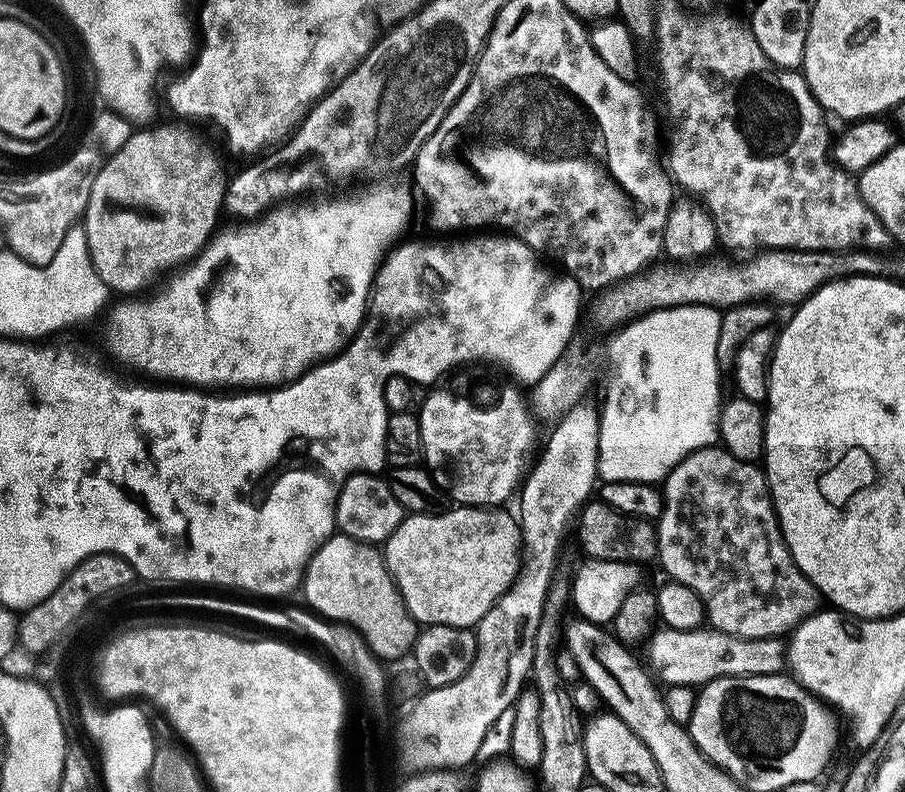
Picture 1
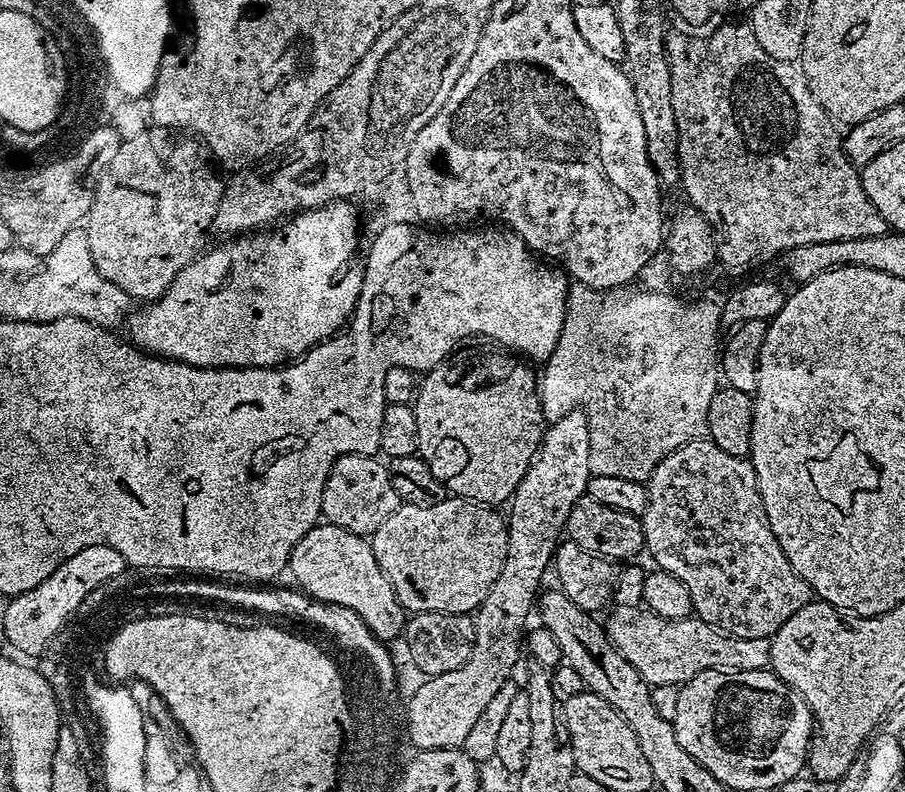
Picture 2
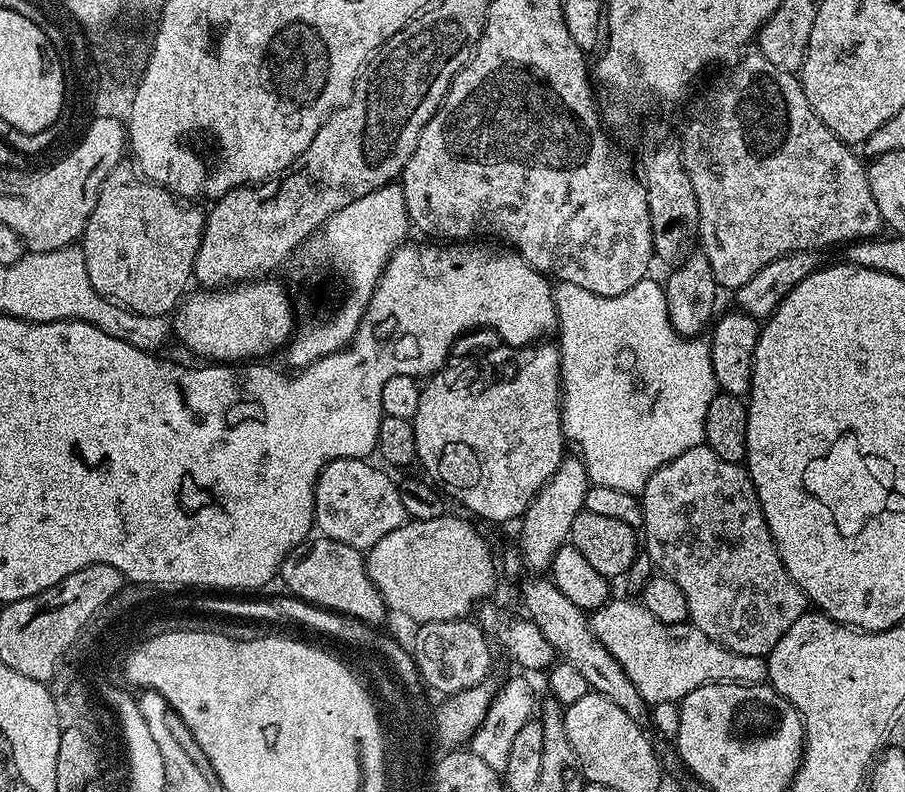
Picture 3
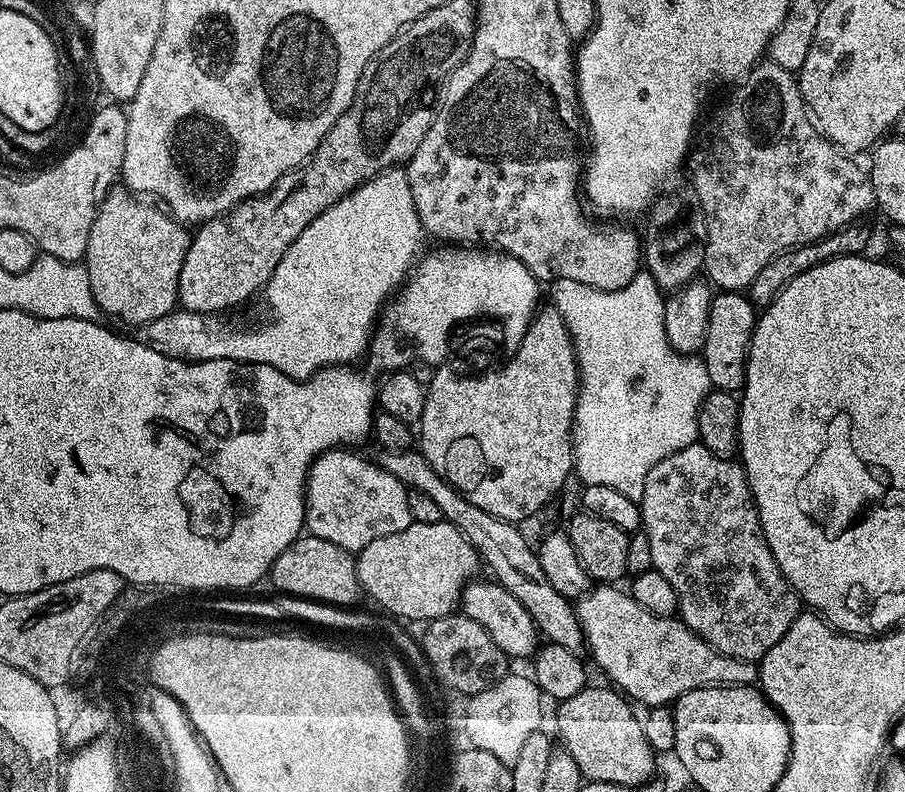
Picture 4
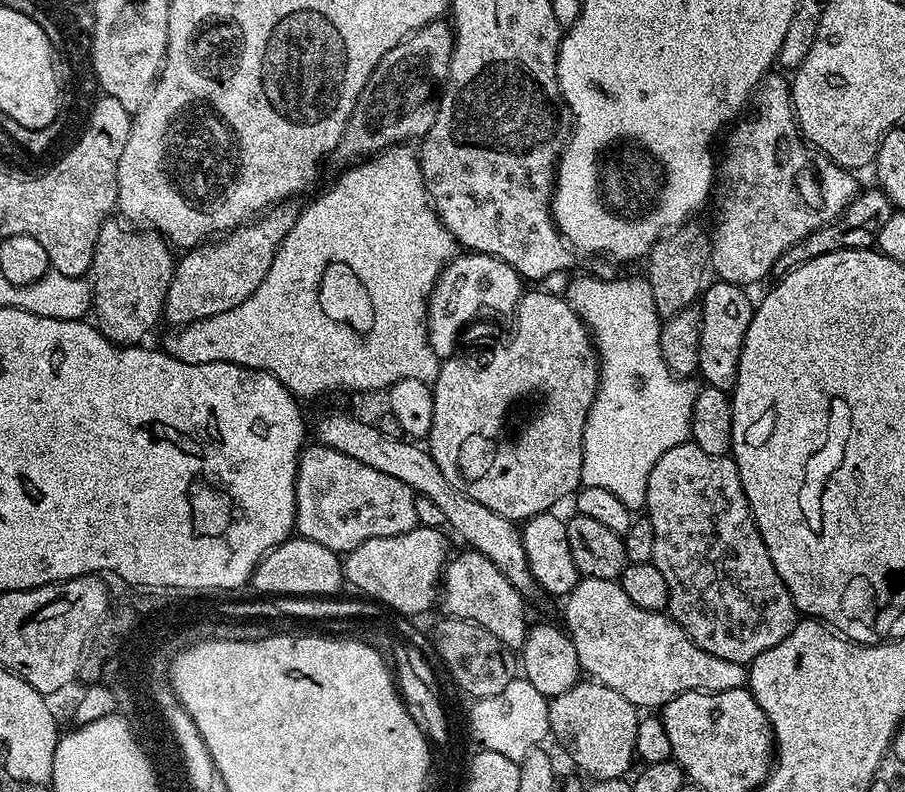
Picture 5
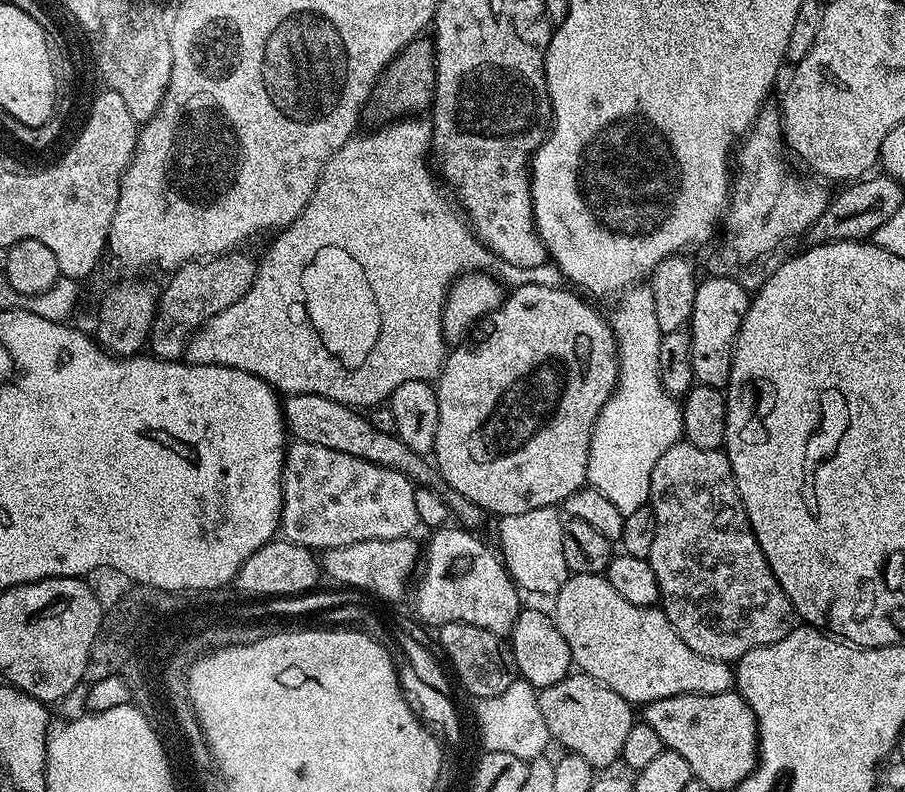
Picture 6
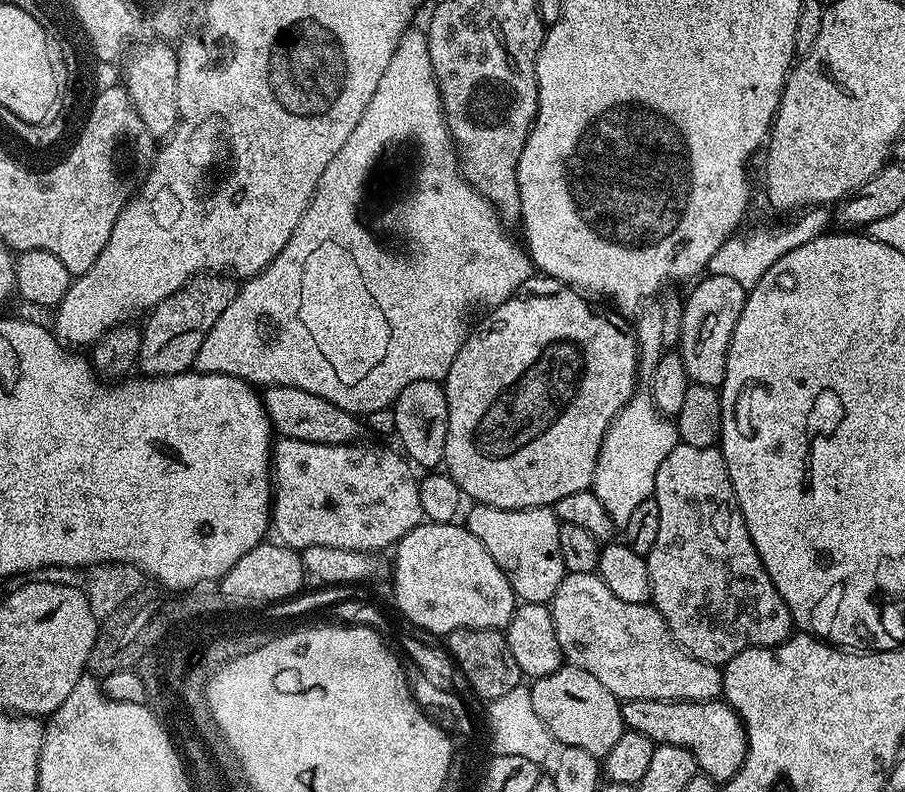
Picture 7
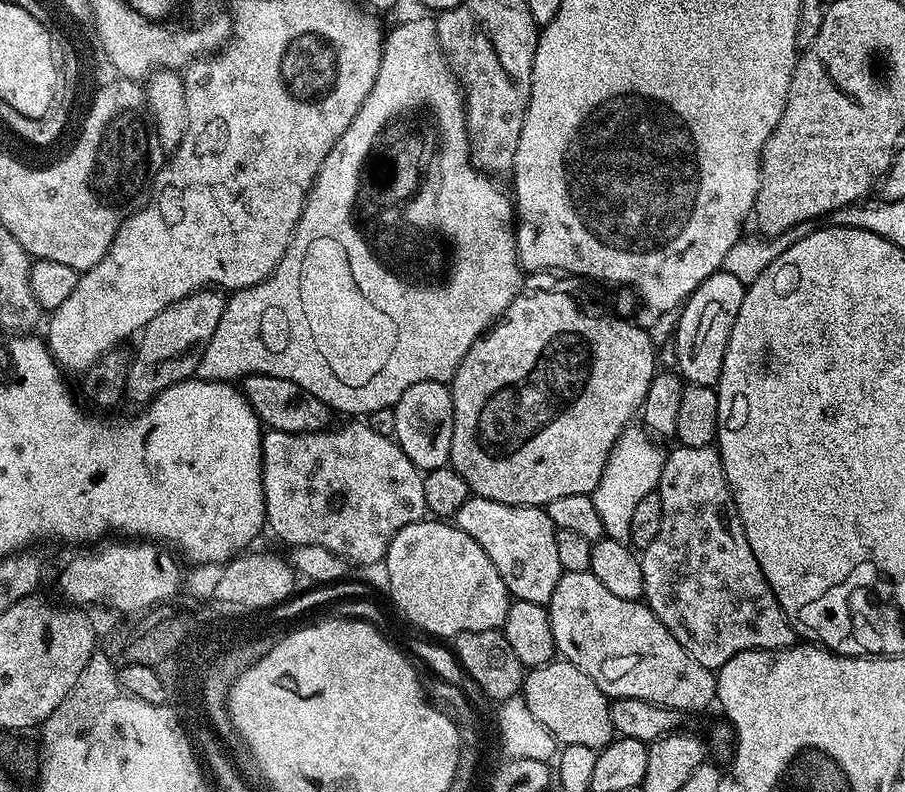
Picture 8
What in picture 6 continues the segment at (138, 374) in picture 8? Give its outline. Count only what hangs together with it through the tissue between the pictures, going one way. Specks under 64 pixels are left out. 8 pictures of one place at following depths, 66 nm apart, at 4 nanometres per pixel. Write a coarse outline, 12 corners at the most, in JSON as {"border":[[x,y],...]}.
{"border":[[243,251],[194,260],[167,277],[151,355],[180,360],[214,314],[250,290]]}

